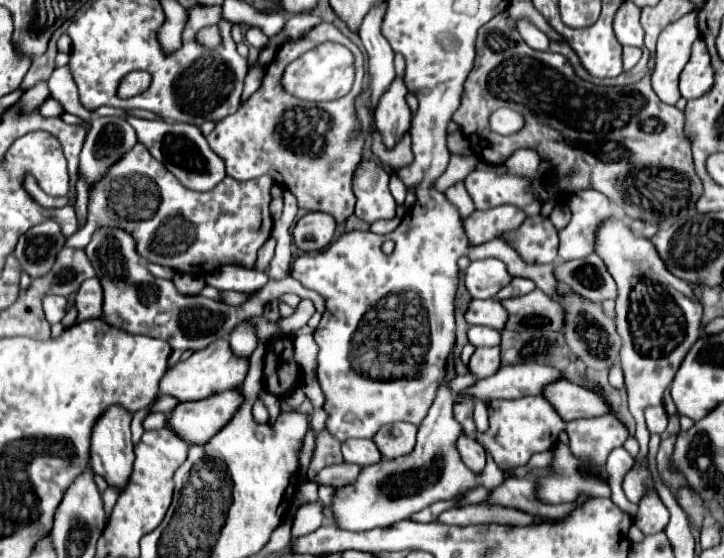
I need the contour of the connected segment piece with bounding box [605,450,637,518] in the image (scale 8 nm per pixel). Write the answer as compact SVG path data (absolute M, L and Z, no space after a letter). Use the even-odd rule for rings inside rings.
M613 450L611 454L609 454L609 458L607 458L607 464L605 464L605 472L609 474L609 478L611 478L611 492L613 492L613 496L611 496L611 500L619 506L619 508L625 508L629 514L631 514L631 518L635 518L637 516L637 504L631 504L627 498L625 498L625 494L623 494L623 490L621 490L621 482L623 482L623 476L629 472L633 468L633 458L631 458L631 454L627 452L627 450Z

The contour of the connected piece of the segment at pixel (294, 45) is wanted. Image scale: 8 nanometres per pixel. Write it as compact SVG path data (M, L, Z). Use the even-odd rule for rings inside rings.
M319 24L305 36L287 40L275 54L275 60L267 66L261 88L233 114L223 118L215 130L207 136L209 146L225 160L227 174L235 180L249 180L269 174L277 184L287 186L303 210L319 210L335 216L337 224L345 222L355 208L355 194L351 188L351 178L361 162L363 140L355 138L357 118L353 100L363 88L365 78L365 56L361 50L341 34L333 24ZM321 42L341 42L355 54L355 84L351 92L339 100L331 102L307 102L287 94L281 86L283 68L299 58L309 48Z

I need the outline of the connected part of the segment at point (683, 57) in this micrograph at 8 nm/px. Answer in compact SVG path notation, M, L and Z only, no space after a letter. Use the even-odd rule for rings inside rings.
M687 14L677 22L671 22L657 40L655 50L655 70L651 84L655 94L665 104L675 104L679 94L679 74L691 56L691 44L699 36L697 14ZM681 36L681 38L679 38Z

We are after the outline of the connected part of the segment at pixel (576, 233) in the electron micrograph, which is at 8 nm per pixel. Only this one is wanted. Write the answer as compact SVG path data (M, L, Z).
M593 188L573 194L569 198L569 208L573 218L569 226L559 232L561 260L575 260L591 254L595 242L595 228L601 220L611 216L609 200L605 198L605 194Z

